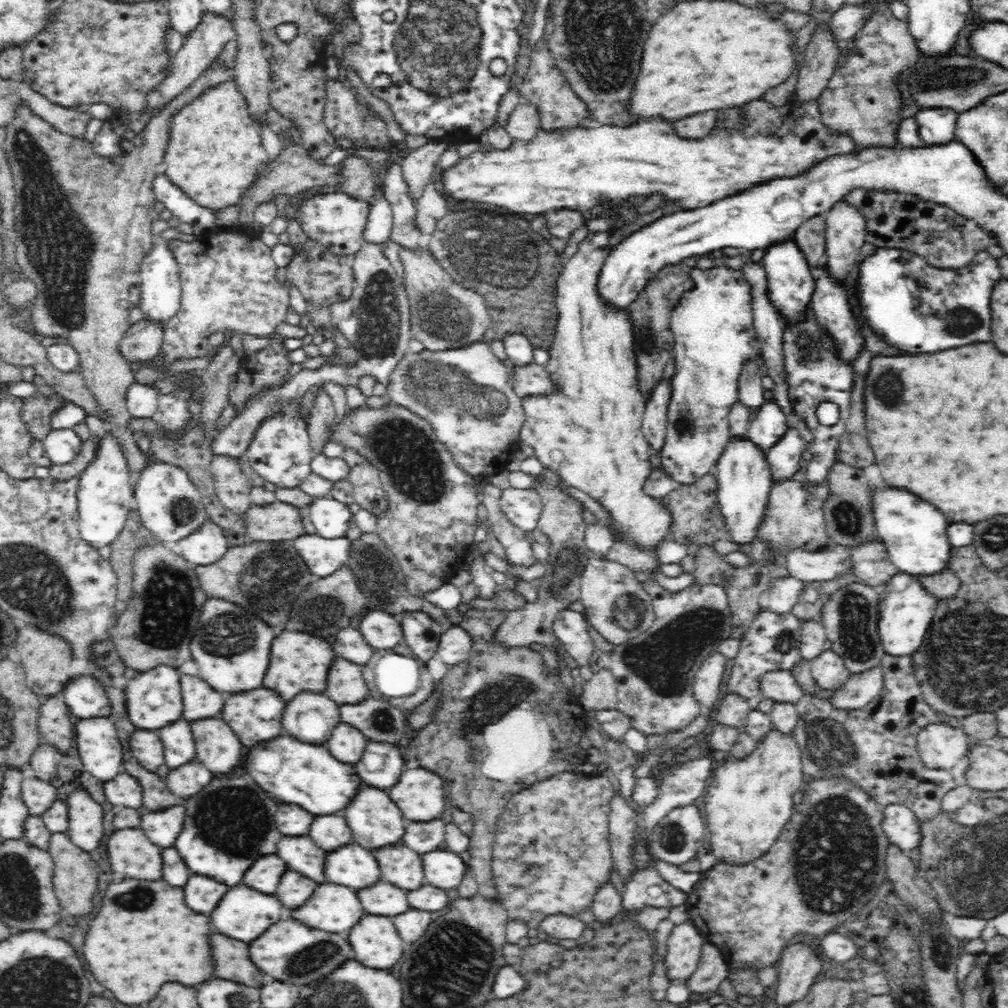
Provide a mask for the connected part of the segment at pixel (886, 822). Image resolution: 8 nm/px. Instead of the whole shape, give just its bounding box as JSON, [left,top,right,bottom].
[880,803,920,852]

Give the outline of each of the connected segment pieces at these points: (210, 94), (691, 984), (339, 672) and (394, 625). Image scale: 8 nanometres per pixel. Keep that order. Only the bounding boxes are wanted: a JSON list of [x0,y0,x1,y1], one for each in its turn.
[[163,80,268,212],[684,941,728,994],[326,660,370,704],[360,610,405,648]]

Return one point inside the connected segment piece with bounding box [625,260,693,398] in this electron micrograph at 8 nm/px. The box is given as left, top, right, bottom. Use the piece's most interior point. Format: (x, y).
(648, 315)

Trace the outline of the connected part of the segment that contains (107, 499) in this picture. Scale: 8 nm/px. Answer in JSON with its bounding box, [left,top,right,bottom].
[78,436,137,549]

